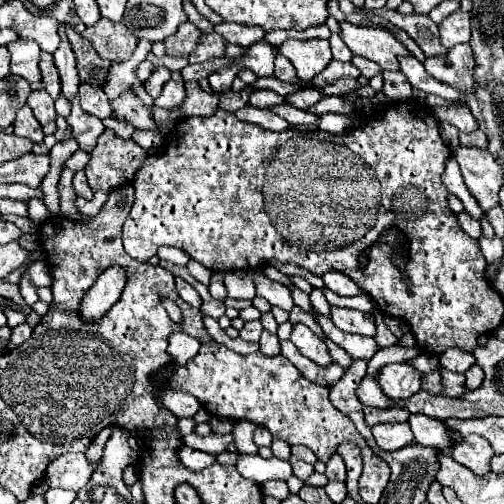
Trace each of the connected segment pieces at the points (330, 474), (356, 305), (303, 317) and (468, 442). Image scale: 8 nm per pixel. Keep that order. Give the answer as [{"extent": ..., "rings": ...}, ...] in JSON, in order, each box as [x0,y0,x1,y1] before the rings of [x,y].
[{"extent":[325,455,345,481],"rings":[[[333,455],[329,461],[327,461],[327,471],[325,471],[327,479],[329,481],[345,481],[345,463],[341,459],[341,455]]]},{"extent":[323,287,375,313],"rings":[[[323,287],[323,295],[325,295],[327,303],[335,305],[335,307],[357,309],[357,311],[363,311],[363,313],[369,313],[369,311],[375,309],[375,303],[373,303],[373,299],[367,293],[359,293],[355,297],[341,297],[341,295],[335,295],[331,289]]]},{"extent":[289,307,325,340],"rings":[[[293,307],[293,309],[291,309],[291,313],[289,313],[289,321],[291,321],[291,323],[305,323],[309,329],[324,340],[325,334],[321,327],[317,324],[317,321],[315,321],[309,313],[305,313],[301,307]]]},{"extent":[451,435,495,475],"rings":[[[467,435],[459,443],[455,443],[451,449],[451,457],[457,463],[469,467],[475,475],[487,475],[491,471],[489,461],[493,455],[495,453],[489,441],[483,439],[481,435]]]}]

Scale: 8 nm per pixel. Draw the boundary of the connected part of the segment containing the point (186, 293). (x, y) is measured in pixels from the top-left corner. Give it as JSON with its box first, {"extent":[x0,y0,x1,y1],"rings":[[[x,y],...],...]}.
{"extent":[175,277,201,307],"rings":[[[175,277],[175,283],[177,283],[177,293],[179,293],[179,297],[183,299],[183,301],[187,301],[189,305],[193,305],[193,307],[201,307],[201,297],[199,297],[199,293],[187,283],[187,281],[183,281],[183,279],[177,279]]]}

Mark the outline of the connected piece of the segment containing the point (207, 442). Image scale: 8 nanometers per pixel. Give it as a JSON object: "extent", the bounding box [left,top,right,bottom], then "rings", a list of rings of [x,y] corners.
{"extent":[183,433,233,453],"rings":[[[191,433],[191,435],[183,437],[183,441],[191,449],[199,449],[199,451],[205,451],[205,453],[221,453],[233,442],[233,436],[231,433],[226,435],[211,433],[207,437],[201,437],[197,433]]]}

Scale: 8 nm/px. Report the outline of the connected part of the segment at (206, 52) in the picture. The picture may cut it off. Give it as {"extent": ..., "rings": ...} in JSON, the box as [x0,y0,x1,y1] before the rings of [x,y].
{"extent":[189,33,227,63],"rings":[[[207,33],[203,35],[203,43],[189,55],[189,63],[205,63],[213,58],[222,57],[227,47],[227,39],[223,39],[219,33]]]}

